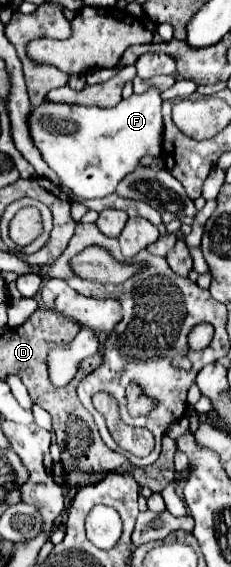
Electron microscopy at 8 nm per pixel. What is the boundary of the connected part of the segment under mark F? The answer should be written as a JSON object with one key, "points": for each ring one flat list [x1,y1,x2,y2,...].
{"points":[[148,89,142,95,122,99,112,109,42,103,30,115,30,131,44,161,58,173,60,181,84,199,106,197,130,175,142,157,162,153,160,91]]}

